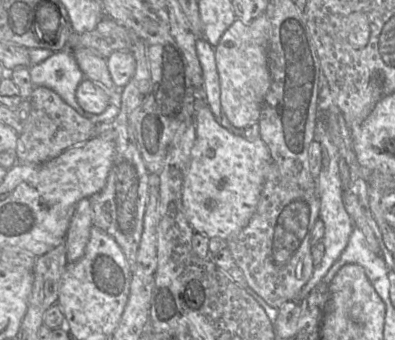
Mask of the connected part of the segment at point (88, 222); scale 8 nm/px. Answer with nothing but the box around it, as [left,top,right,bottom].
[65,198,93,264]

